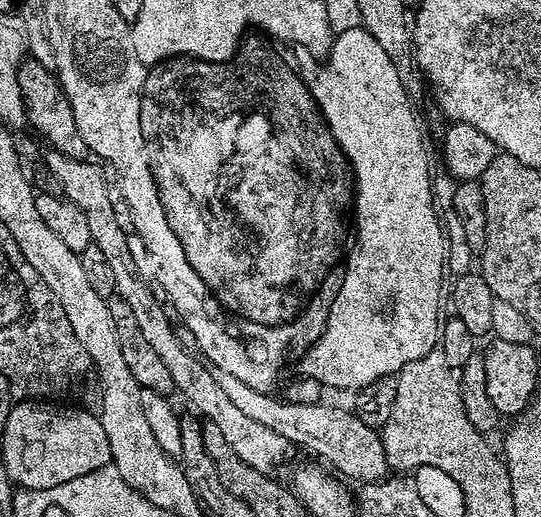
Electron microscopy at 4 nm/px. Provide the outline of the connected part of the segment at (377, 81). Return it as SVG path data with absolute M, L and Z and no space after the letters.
M360 27L335 35L329 60L327 68L319 72L303 71L301 78L354 169L356 235L344 264L343 285L321 329L322 337L309 345L296 366L305 379L317 380L323 389L357 390L368 386L368 382L376 382L376 378L395 375L408 366L408 362L416 362L416 358L424 358L424 354L439 347L438 295L442 292L442 268L444 272L448 264L448 249L439 213L434 213L430 160L426 157L426 144L414 117L415 105L400 82L392 58L388 58L372 34Z

